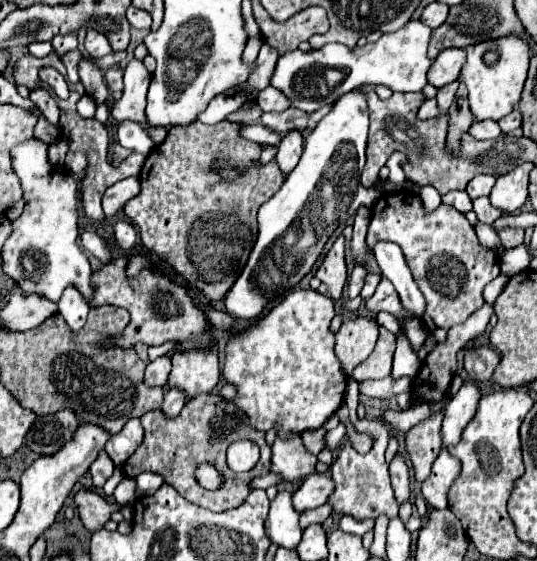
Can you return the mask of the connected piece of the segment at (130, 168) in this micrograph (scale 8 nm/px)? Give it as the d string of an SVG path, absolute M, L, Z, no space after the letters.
M68 82L70 86L70 98L68 100L60 100L56 96L56 102L58 102L58 108L60 108L60 122L58 122L58 130L60 130L60 136L68 140L68 132L70 132L70 150L72 152L84 152L86 158L88 158L88 168L86 168L86 174L84 178L80 180L80 194L82 194L82 208L84 208L84 214L86 218L90 220L98 220L102 222L106 216L102 212L102 206L100 206L100 200L106 192L108 186L116 184L118 180L126 178L126 176L138 176L142 170L142 166L146 160L146 157L142 154L133 152L118 166L108 164L108 128L98 122L96 118L90 118L90 120L84 120L78 112L76 112L76 102L78 98L82 96L82 84L72 84Z

